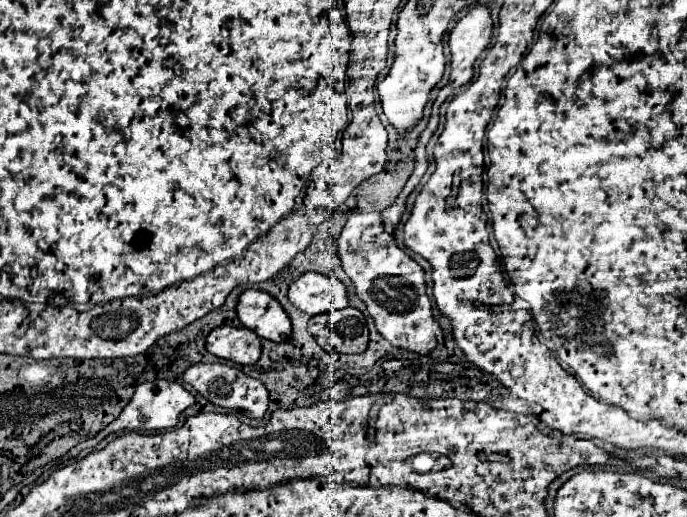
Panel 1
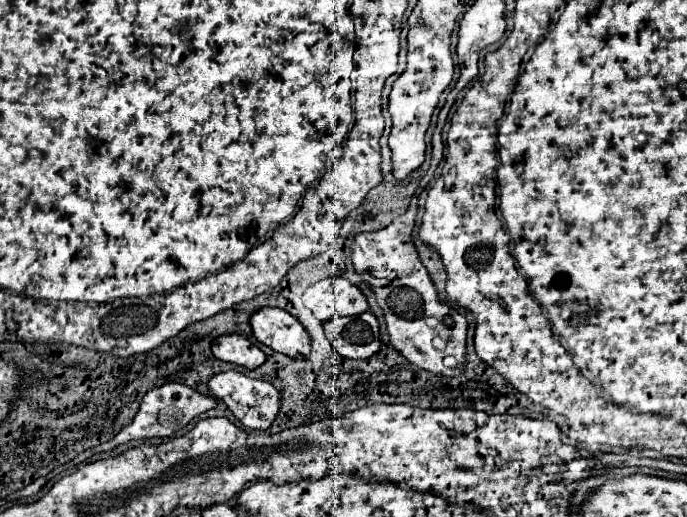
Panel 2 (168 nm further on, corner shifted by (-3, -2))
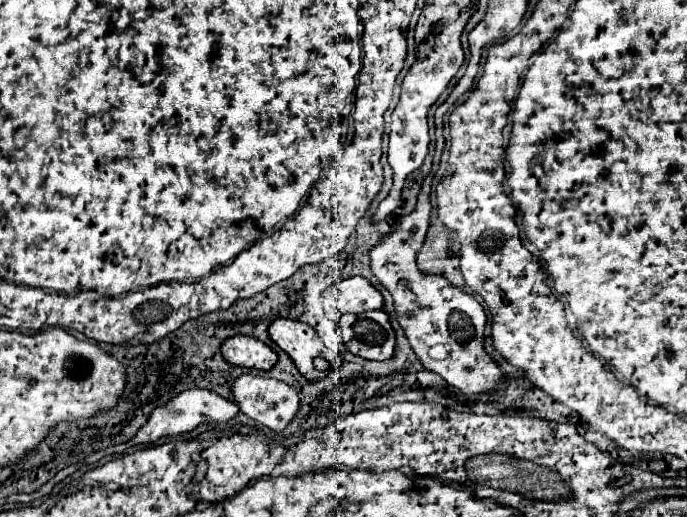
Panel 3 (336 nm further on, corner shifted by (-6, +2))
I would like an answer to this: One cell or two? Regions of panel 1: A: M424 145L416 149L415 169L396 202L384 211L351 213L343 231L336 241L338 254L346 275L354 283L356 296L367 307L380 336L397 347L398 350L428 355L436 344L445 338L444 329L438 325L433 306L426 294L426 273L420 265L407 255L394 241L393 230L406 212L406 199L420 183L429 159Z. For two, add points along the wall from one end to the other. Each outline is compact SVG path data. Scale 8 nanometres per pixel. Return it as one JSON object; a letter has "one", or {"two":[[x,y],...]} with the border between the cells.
{"A":"one"}

